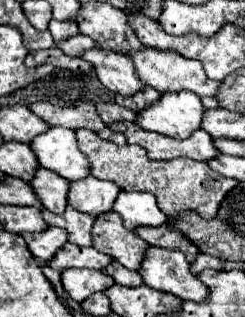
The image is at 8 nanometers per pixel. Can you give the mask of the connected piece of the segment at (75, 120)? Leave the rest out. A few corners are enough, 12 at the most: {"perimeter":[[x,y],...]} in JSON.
{"perimeter":[[50,102],[30,104],[30,110],[50,126],[90,128],[118,146],[126,136],[112,132],[92,102],[70,108]]}

